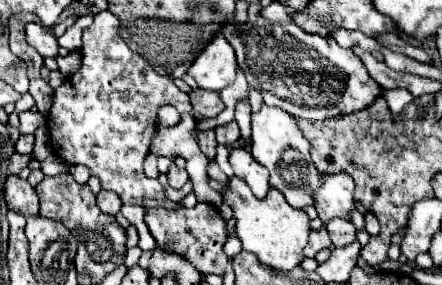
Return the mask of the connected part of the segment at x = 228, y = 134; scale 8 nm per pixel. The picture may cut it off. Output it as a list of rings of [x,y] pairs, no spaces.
[[[231,121],[231,123],[227,123],[227,125],[215,127],[215,135],[217,135],[217,141],[219,141],[219,143],[233,145],[233,143],[239,139],[239,127],[237,127],[237,121]]]

